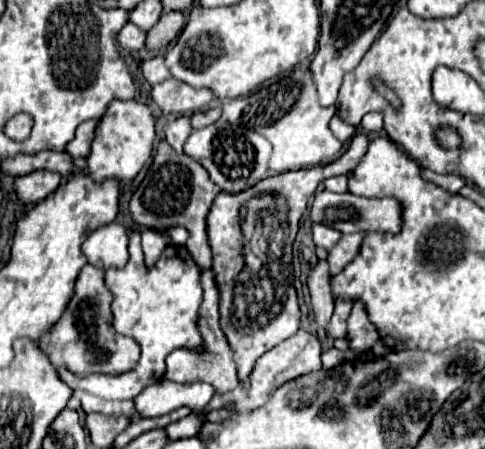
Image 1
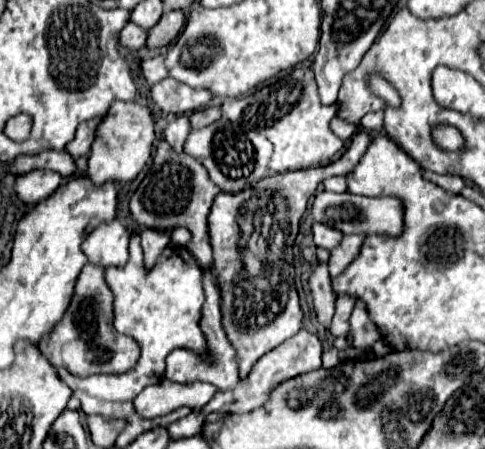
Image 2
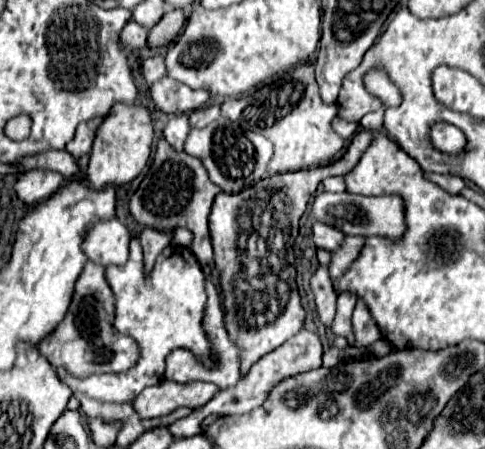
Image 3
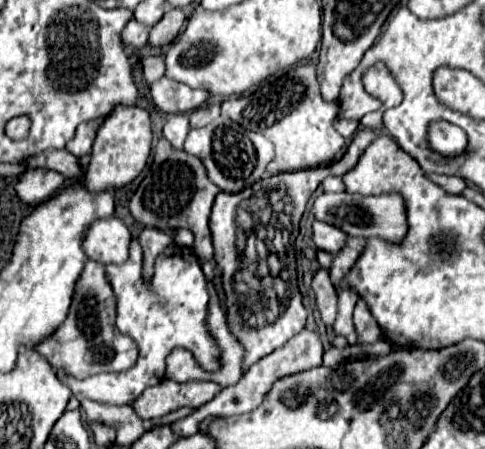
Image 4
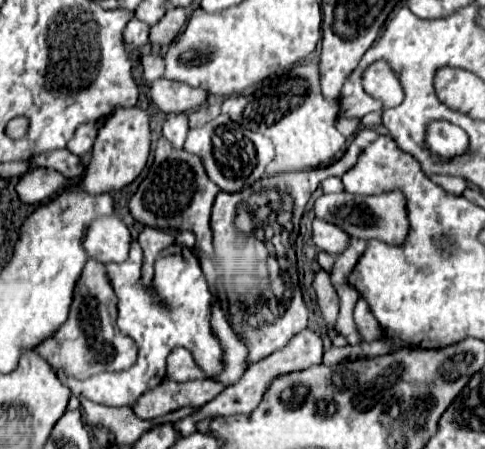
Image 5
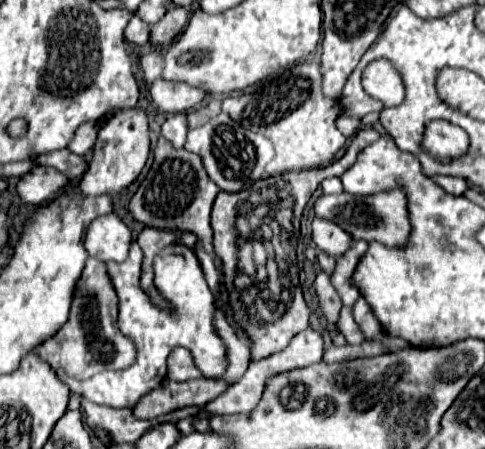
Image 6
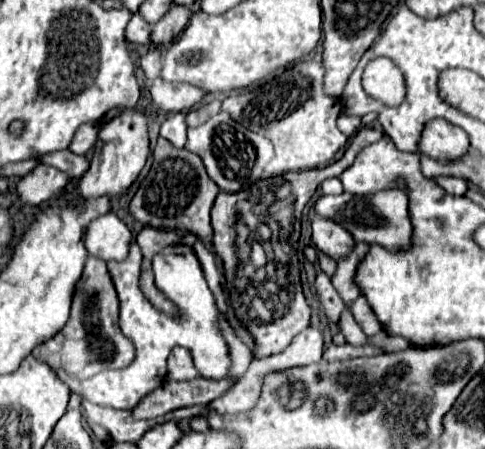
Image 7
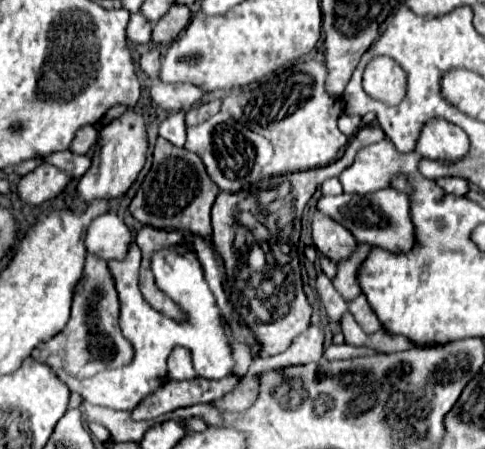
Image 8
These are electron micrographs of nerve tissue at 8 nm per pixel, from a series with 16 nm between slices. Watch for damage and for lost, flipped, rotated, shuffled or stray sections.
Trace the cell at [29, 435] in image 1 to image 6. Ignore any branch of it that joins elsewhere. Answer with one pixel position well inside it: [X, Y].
[14, 430]

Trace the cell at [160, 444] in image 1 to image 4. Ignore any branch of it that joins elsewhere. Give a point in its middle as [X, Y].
[150, 447]

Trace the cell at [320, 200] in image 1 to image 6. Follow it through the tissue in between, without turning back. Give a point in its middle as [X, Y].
[383, 218]

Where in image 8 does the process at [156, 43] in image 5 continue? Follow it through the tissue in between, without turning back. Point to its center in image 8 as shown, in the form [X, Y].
[166, 30]

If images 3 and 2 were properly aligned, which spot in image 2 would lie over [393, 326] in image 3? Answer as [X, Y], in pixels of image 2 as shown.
[393, 326]

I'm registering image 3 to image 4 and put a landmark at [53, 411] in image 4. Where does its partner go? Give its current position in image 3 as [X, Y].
[53, 411]

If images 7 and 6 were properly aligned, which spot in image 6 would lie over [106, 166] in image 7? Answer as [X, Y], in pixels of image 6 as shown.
[106, 166]

